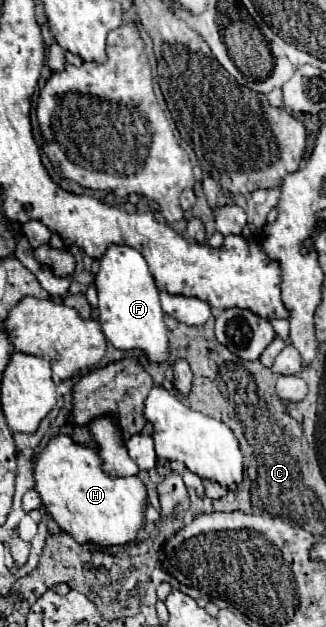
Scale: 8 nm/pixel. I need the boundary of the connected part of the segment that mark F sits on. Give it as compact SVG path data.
M113 245L107 249L103 259L99 261L99 273L95 277L95 287L99 293L99 323L105 339L119 351L141 351L149 363L165 363L169 361L169 329L163 321L163 309L159 303L159 291L149 273L149 267L143 255L127 245Z

